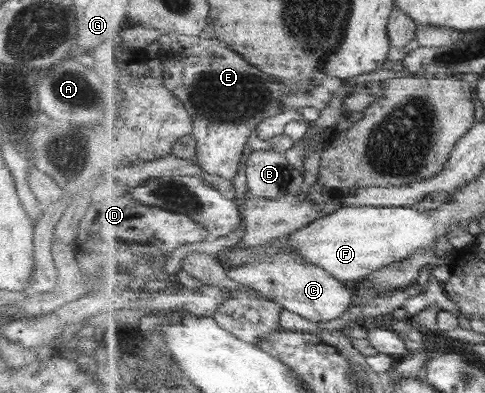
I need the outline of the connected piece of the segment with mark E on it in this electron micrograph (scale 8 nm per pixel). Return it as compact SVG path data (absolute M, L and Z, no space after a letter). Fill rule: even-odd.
M175 32L161 33L152 52L163 64L167 88L187 104L187 110L194 117L193 136L198 140L196 160L204 172L228 179L235 178L239 172L241 154L257 125L287 109L281 96L309 91L294 90L276 76L265 74L213 34L199 38Z

